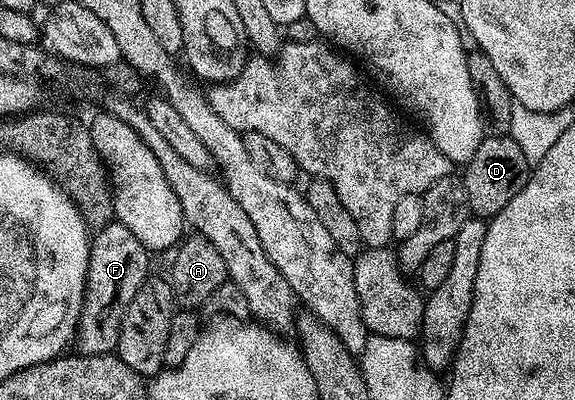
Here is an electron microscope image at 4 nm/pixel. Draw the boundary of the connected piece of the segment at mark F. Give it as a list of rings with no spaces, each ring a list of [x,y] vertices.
[[[113,222],[104,225],[91,237],[90,258],[88,259],[88,291],[84,293],[84,309],[80,312],[80,324],[76,328],[75,347],[86,356],[106,356],[115,353],[118,346],[118,334],[122,330],[122,322],[130,302],[134,302],[134,294],[138,294],[138,286],[149,279],[148,257],[150,251],[126,228],[124,224]]]

